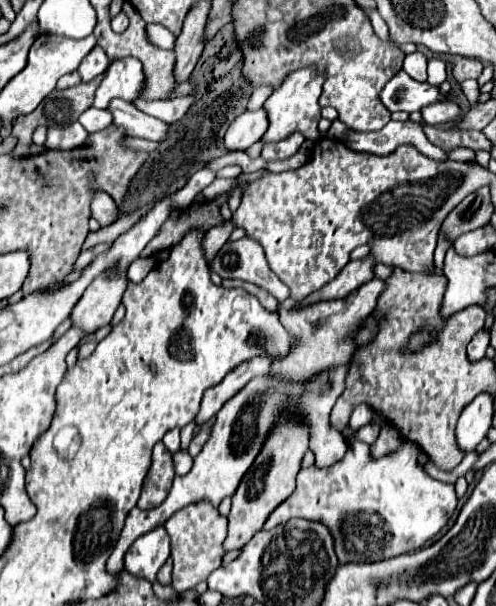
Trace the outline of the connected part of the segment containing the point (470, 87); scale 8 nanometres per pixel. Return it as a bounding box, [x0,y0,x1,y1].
[461,80,479,107]

